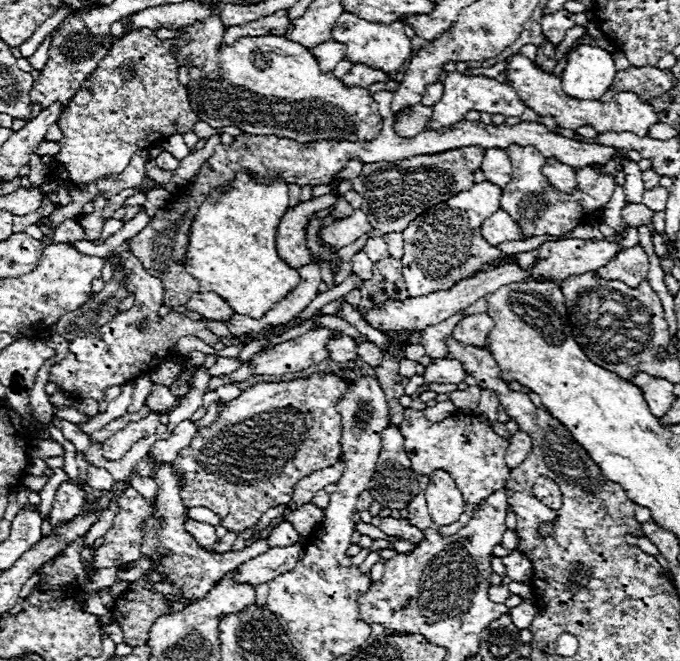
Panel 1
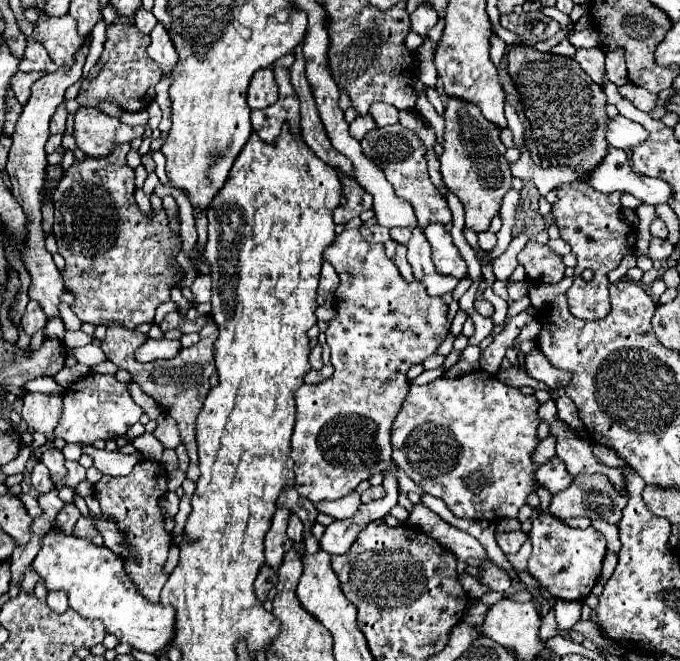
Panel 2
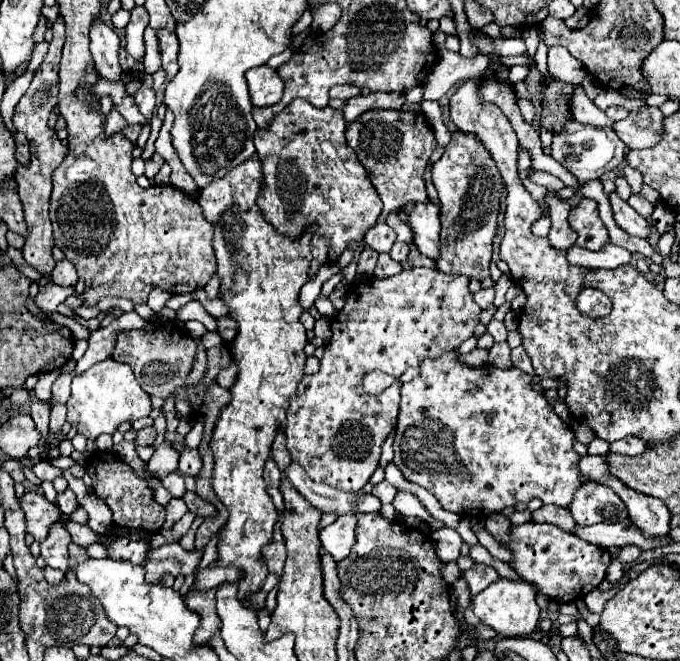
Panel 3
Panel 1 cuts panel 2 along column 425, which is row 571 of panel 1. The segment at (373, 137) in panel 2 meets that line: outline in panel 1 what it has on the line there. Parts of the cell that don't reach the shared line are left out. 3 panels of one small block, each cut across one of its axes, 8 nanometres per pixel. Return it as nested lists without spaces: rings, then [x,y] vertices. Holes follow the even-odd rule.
[[[172,462],[158,464],[152,478],[158,484],[158,494],[152,504],[152,516],[142,524],[144,538],[142,538],[140,552],[142,552],[142,558],[152,558],[152,562],[154,562],[154,566],[148,570],[148,574],[152,574],[154,570],[164,574],[164,578],[160,582],[170,582],[174,594],[182,592],[182,598],[188,600],[188,604],[202,600],[210,592],[212,584],[216,584],[224,576],[224,572],[230,572],[230,570],[238,568],[240,564],[244,564],[246,560],[256,558],[268,550],[266,540],[260,540],[260,542],[256,542],[244,550],[238,550],[238,552],[230,550],[222,556],[216,556],[216,554],[202,550],[184,528],[184,522],[188,518],[188,508],[182,504],[182,498],[180,498],[180,488],[184,484],[180,484],[180,476],[174,474]],[[164,552],[170,552],[170,556],[166,558]]]

